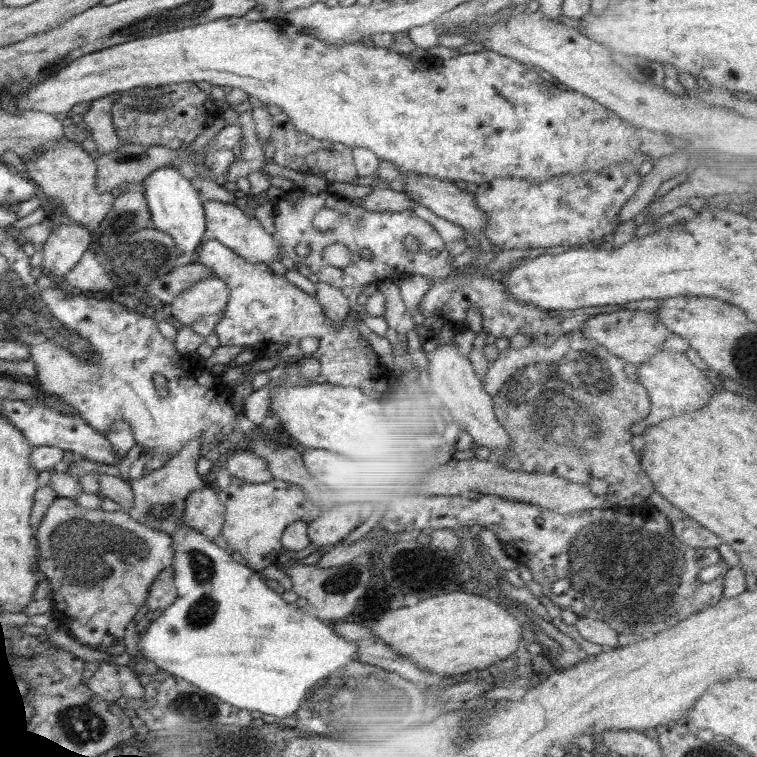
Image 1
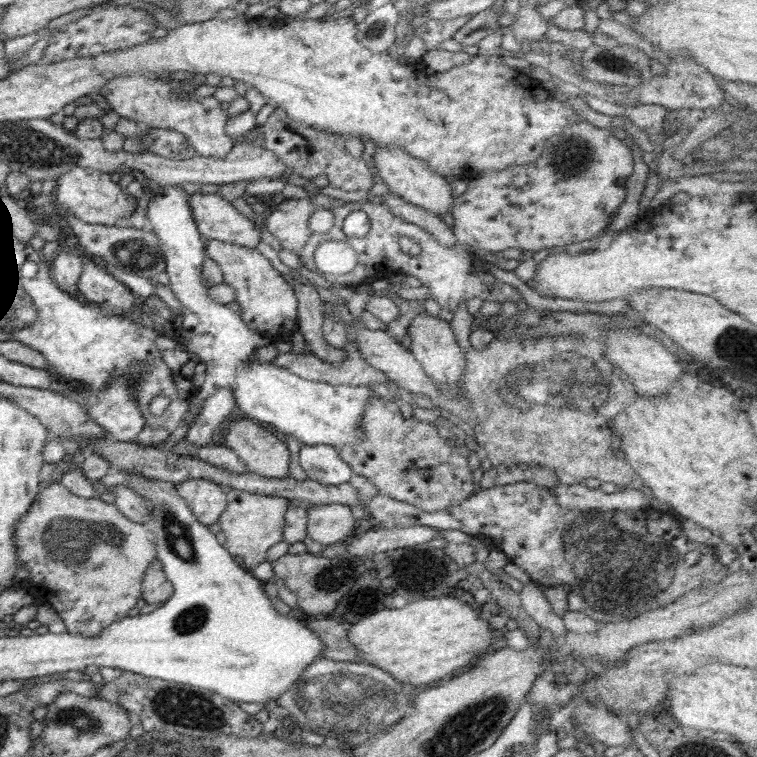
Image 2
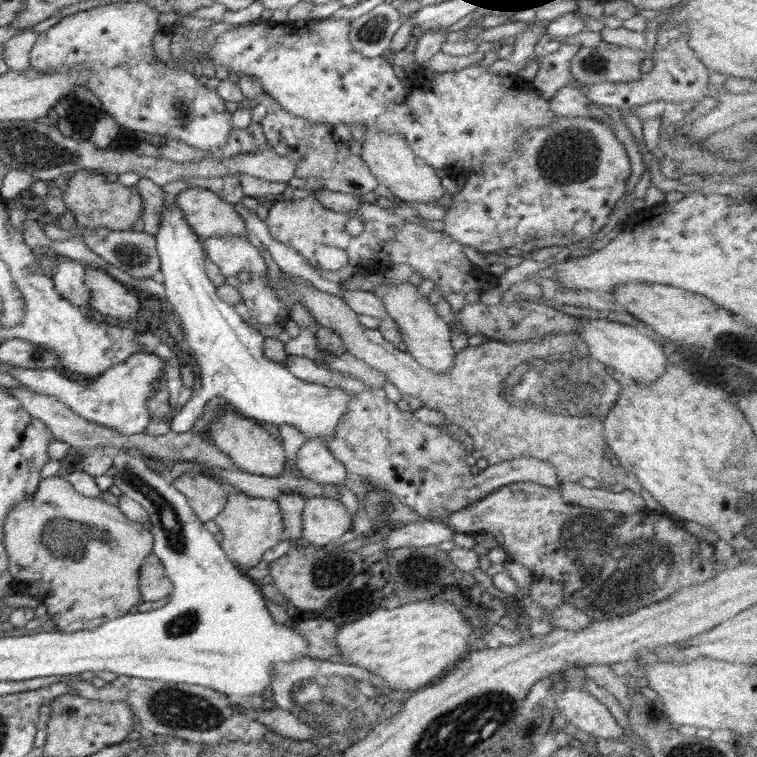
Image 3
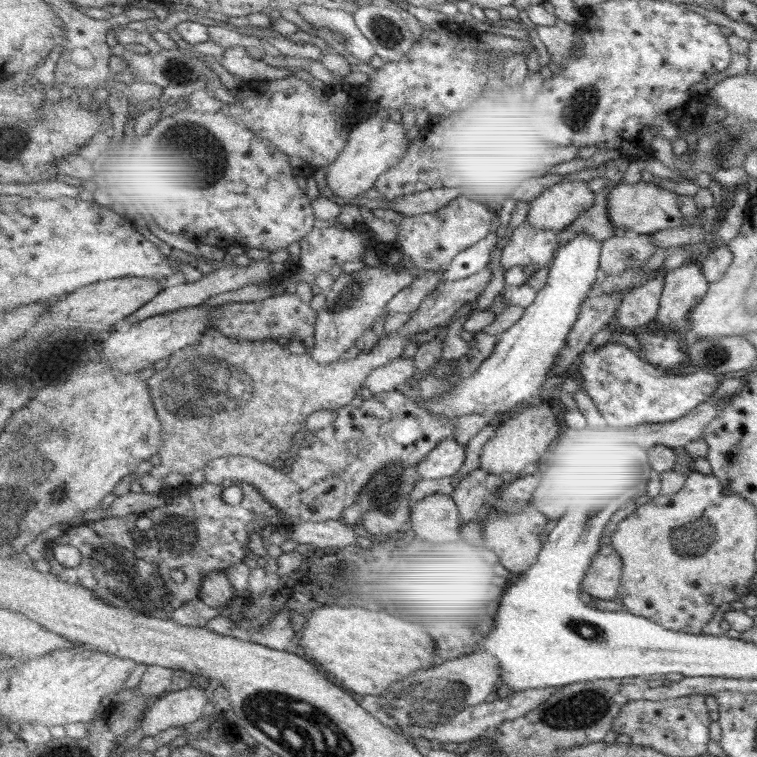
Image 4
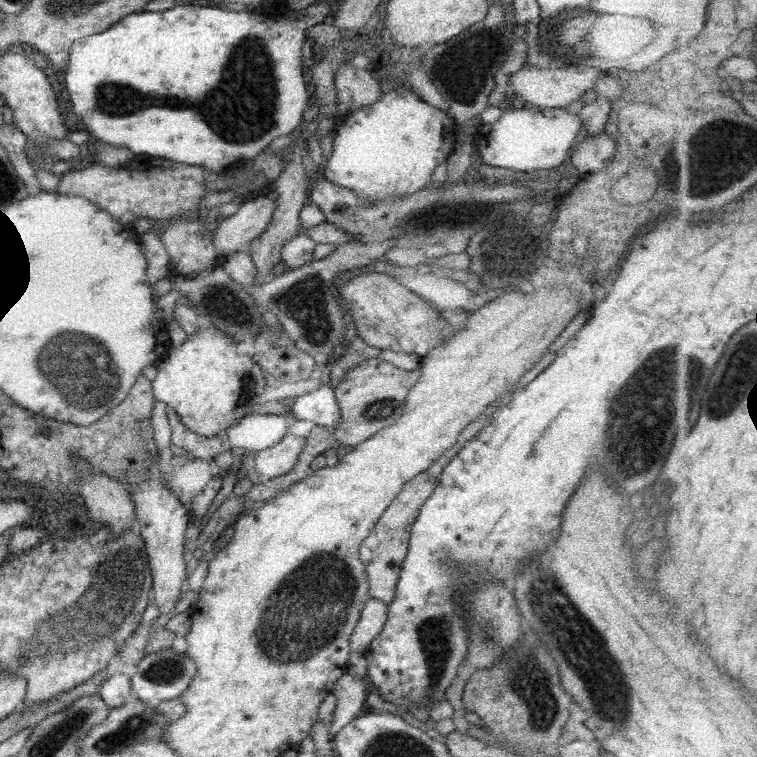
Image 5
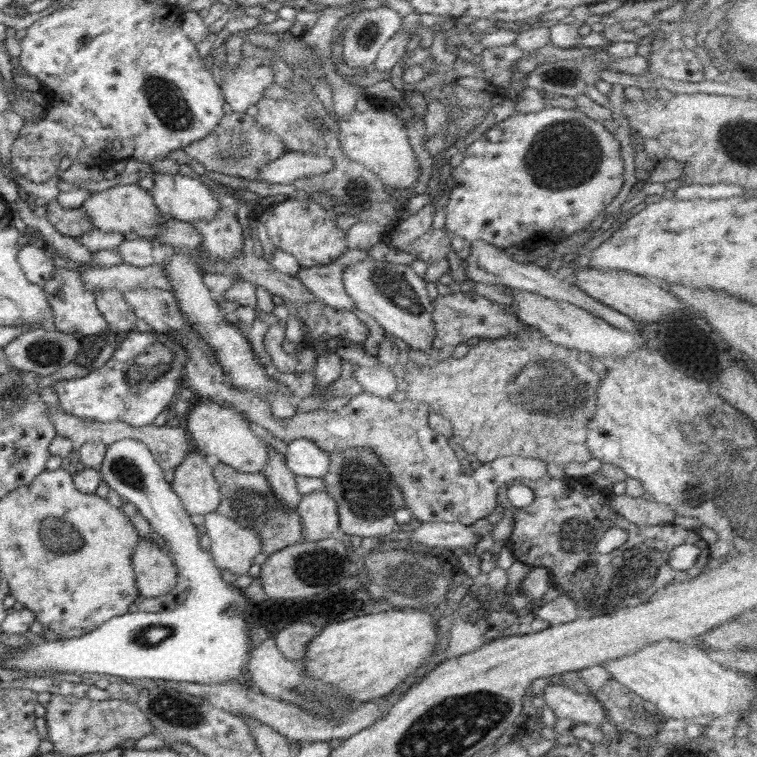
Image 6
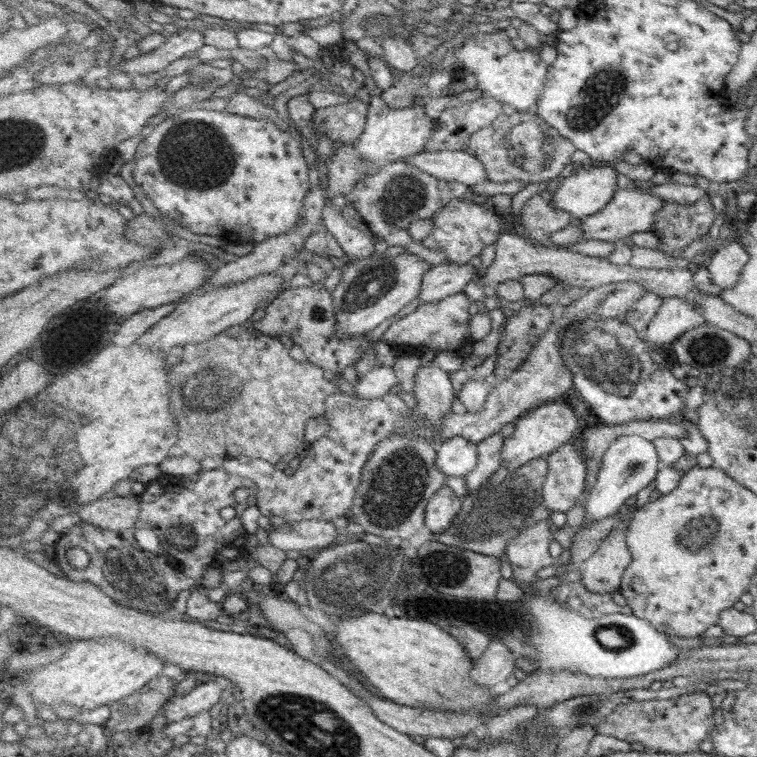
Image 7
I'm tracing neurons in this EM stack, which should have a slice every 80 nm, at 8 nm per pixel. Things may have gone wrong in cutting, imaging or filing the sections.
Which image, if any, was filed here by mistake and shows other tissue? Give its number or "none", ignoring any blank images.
5

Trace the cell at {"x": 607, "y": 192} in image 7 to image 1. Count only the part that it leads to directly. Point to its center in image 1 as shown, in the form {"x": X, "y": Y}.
{"x": 232, "y": 225}

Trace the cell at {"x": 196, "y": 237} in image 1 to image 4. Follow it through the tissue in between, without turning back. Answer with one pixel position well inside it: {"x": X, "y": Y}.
{"x": 524, "y": 355}

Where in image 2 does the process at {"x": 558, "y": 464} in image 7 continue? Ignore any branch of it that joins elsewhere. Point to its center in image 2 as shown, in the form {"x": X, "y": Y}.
{"x": 206, "y": 501}

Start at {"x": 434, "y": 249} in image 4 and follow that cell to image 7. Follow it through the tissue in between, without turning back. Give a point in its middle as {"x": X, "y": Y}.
{"x": 461, "y": 230}

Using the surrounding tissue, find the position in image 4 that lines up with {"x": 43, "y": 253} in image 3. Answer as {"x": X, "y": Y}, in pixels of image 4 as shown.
{"x": 713, "y": 253}

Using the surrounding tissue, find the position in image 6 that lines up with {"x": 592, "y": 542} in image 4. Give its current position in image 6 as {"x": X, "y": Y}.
{"x": 164, "y": 542}

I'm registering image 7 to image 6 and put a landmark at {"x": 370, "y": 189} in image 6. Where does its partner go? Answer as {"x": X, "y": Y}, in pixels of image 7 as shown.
{"x": 386, "y": 189}

